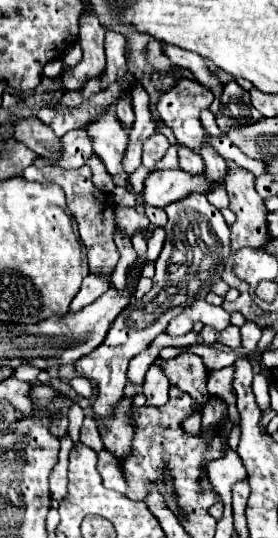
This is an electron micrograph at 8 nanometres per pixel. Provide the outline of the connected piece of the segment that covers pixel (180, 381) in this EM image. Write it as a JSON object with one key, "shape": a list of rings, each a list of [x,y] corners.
{"shape":[[[184,352],[172,360],[158,358],[154,364],[160,364],[160,368],[170,380],[170,386],[176,386],[178,390],[192,396],[196,404],[202,404],[208,400],[208,390],[206,390],[208,370],[204,368],[202,360],[196,354]]]}

